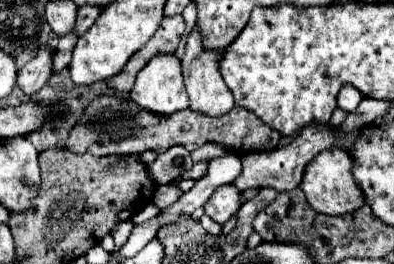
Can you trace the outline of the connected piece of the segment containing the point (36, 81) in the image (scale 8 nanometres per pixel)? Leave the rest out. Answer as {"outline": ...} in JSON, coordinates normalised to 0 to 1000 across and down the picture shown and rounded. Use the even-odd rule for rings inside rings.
{"outline":[[[119,178],[99,186],[99,208],[79,223],[43,284],[43,322],[63,360],[94,352],[129,299],[129,231],[135,201]]]}

